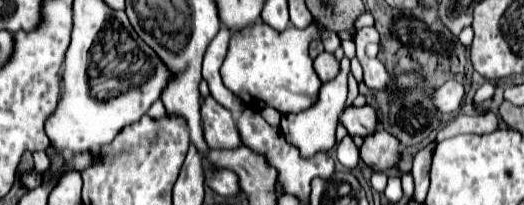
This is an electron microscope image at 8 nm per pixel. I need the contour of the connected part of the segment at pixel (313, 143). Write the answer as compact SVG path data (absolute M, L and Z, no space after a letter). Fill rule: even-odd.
M344 56L340 62L340 74L330 80L324 82L320 86L318 92L318 100L296 114L282 114L280 120L280 130L286 138L286 142L290 142L292 146L296 146L300 150L302 158L312 158L318 152L328 152L332 146L336 146L336 126L340 120L340 114L344 112L344 102L346 102L346 92L348 92L348 82L346 82L346 74L350 72L350 60Z

